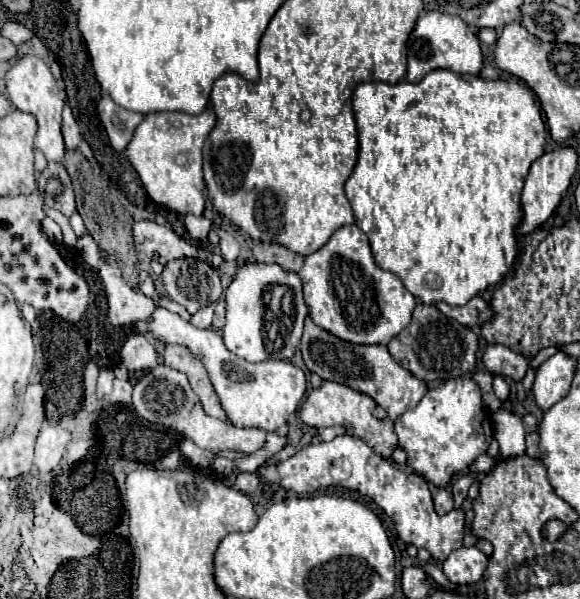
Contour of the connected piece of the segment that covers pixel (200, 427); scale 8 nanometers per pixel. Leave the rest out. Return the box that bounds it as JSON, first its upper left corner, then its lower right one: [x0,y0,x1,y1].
[133,364,265,454]

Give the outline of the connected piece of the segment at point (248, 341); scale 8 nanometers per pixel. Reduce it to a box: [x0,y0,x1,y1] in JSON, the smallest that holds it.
[223,260,309,362]

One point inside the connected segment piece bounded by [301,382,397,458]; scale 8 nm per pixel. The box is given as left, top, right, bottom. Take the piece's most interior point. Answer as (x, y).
(333, 404)

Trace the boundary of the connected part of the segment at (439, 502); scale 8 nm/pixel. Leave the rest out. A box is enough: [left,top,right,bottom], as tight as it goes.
[435,488,453,516]

